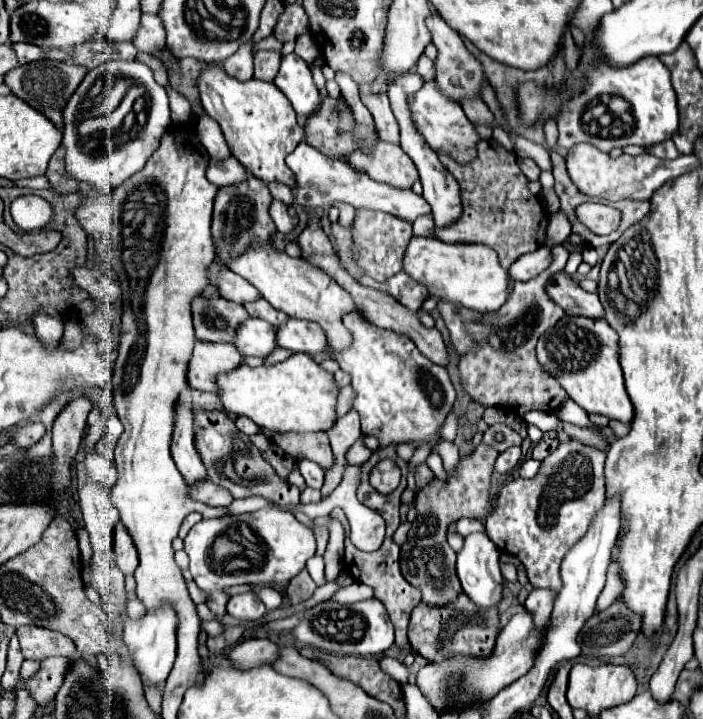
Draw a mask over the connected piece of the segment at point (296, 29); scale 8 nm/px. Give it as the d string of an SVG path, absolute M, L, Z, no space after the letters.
M287 4L285 14L281 14L273 36L279 42L289 42L289 40L295 40L299 34L307 34L307 32L309 32L309 20L305 18L303 6L301 4Z

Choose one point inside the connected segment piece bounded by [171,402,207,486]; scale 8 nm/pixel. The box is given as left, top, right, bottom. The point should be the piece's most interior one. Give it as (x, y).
(184, 453)

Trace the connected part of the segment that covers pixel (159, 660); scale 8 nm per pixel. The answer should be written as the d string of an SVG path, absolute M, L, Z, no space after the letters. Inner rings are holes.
M159 606L157 610L149 610L139 620L125 620L125 644L129 648L129 654L133 658L133 666L141 678L143 684L151 684L161 688L173 668L175 662L175 650L177 650L177 616L171 606Z

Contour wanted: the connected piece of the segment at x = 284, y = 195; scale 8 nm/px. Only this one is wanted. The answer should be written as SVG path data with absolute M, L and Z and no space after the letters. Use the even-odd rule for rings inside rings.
M273 182L273 184L269 184L269 190L271 190L273 198L275 198L275 200L279 200L279 202L283 202L285 206L291 206L291 204L295 202L293 190L291 190L291 188L287 188L285 184L277 184L277 182Z

